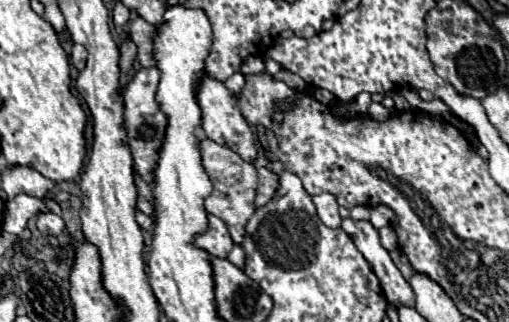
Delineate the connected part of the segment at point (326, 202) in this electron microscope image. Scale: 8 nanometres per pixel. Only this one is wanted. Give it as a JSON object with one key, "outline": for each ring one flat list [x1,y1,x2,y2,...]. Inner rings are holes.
{"outline":[[327,192,319,194,319,196,313,196,313,204,317,208,317,216,321,218,321,222,325,226,329,226,329,228,339,228,341,226,339,204,337,204,335,196,329,196]]}

